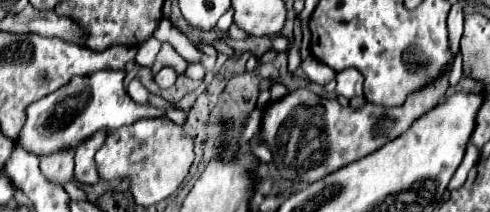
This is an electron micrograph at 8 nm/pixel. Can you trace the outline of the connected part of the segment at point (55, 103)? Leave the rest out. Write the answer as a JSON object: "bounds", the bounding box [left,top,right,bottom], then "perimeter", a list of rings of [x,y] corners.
{"bounds":[17,69,165,155],"perimeter":[[[111,69],[71,79],[69,85],[57,89],[53,95],[29,105],[27,123],[17,143],[35,155],[47,155],[49,151],[61,151],[61,147],[77,147],[81,139],[87,139],[99,129],[119,129],[143,117],[165,117],[165,111],[155,105],[137,105],[125,93],[123,79],[125,71]]]}

